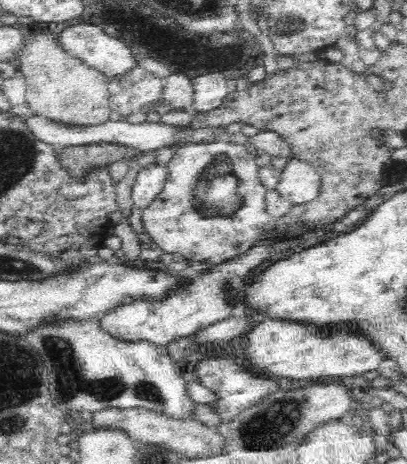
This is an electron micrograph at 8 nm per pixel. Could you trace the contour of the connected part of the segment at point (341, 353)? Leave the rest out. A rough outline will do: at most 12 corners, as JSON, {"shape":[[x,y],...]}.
{"shape":[[266,318],[245,335],[262,379],[360,377],[384,360],[347,328]]}

